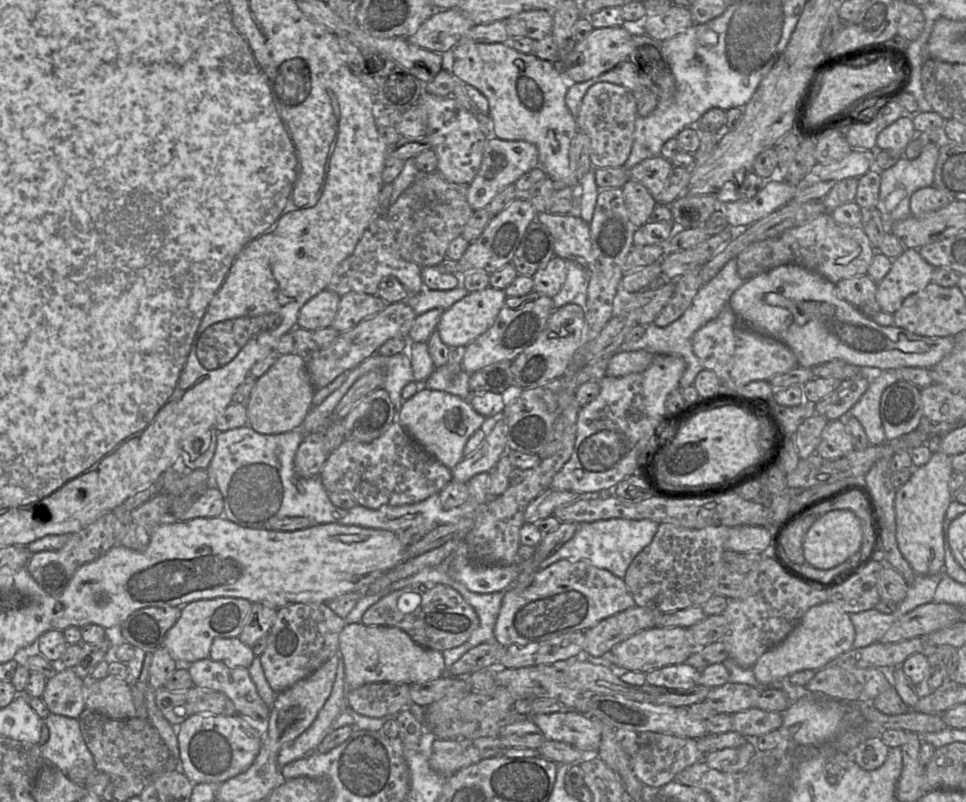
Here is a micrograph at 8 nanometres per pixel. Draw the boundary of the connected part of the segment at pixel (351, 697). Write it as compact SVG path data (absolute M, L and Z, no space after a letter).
M394 682L362 685L349 691L346 699L355 712L371 718L396 715L412 703L409 684Z

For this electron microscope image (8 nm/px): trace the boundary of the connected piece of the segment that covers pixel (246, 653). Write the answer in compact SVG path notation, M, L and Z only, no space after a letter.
M238 637L215 638L211 644L212 660L223 662L232 667L248 668L255 654L252 648L243 643Z

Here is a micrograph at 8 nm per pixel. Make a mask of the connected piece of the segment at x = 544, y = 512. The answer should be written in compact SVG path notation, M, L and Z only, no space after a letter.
M547 488L528 504L524 512L524 520L536 524L539 520L552 515L556 508L573 503L579 498L583 497L576 492Z

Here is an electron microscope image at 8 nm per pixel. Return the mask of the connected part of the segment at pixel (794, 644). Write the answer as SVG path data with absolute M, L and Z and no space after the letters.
M828 600L811 607L783 641L757 659L752 668L754 676L760 684L769 686L801 670L817 671L851 650L854 638L855 629L850 615Z

